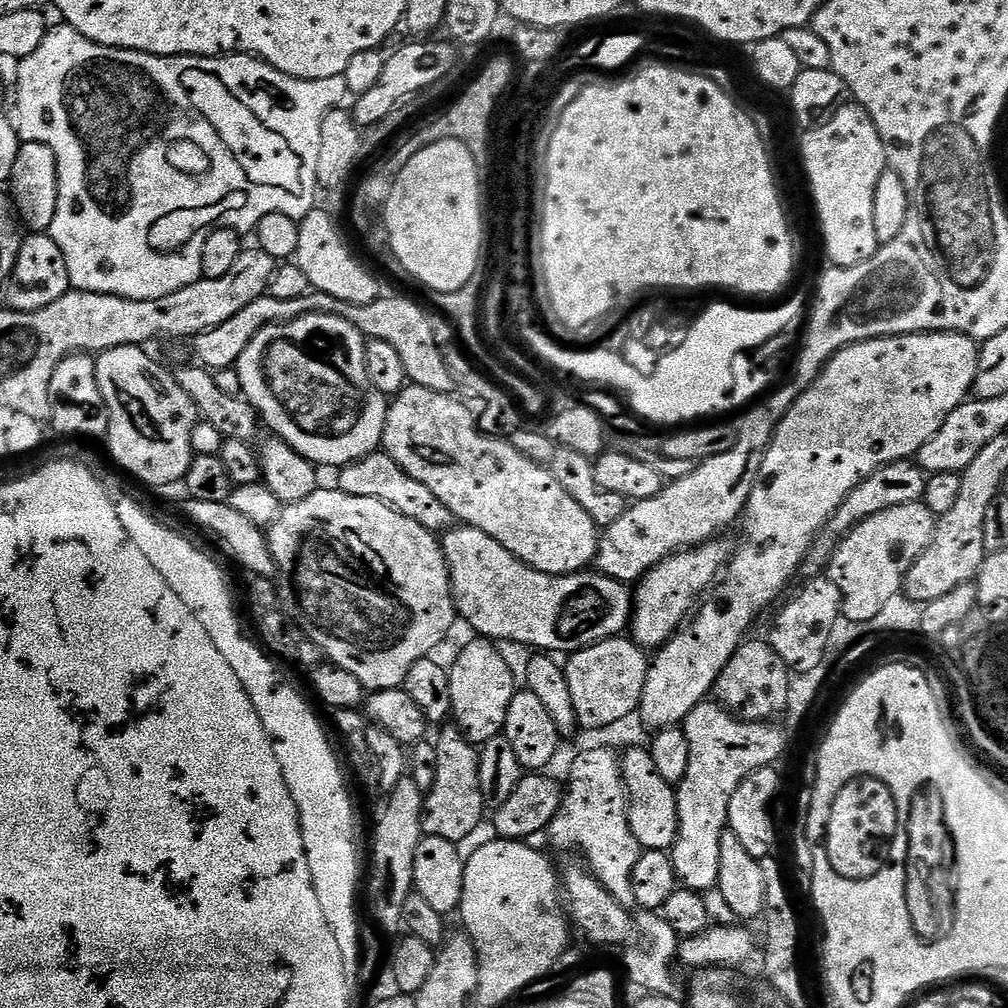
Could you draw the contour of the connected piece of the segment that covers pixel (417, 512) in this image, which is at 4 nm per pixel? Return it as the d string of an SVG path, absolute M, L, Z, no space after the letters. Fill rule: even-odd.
M383 450L371 452L353 464L344 465L339 469L338 476L340 476L339 491L358 498L378 498L383 504L398 510L406 518L414 518L414 522L430 529L431 532L440 534L453 527L452 511L436 497L434 490L418 482L418 478L410 478L410 474L406 474L406 470L402 470L402 466L398 466L398 462L394 462L394 458Z

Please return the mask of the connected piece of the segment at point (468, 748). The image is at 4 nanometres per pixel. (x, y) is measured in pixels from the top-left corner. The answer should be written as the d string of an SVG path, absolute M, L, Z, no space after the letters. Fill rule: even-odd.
M441 727L440 737L436 740L434 747L434 763L436 766L436 777L434 786L427 789L424 797L424 834L434 838L446 838L463 842L467 836L472 836L476 832L476 827L484 820L484 792L486 796L486 786L480 781L480 754L477 745L473 744L459 727Z

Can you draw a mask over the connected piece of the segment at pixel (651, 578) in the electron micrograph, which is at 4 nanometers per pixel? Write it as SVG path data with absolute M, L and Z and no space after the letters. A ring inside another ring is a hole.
M717 538L700 545L699 548L675 552L673 556L668 556L661 564L650 569L635 585L630 636L641 648L659 650L681 631L682 625L693 611L692 599L703 588L713 587L729 559L730 548L728 552L722 541L723 539Z

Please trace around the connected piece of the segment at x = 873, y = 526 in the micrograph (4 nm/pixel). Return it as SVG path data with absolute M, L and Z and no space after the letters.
M922 502L890 506L889 509L879 510L873 516L866 517L860 524L854 525L845 533L843 539L837 543L832 559L828 562L826 575L834 582L834 586L838 586L842 594L840 611L849 625L870 622L878 618L880 613L889 607L888 603L896 595L898 597L901 595L908 571L912 569L914 562L918 562L918 558L934 538L937 519L938 517Z

